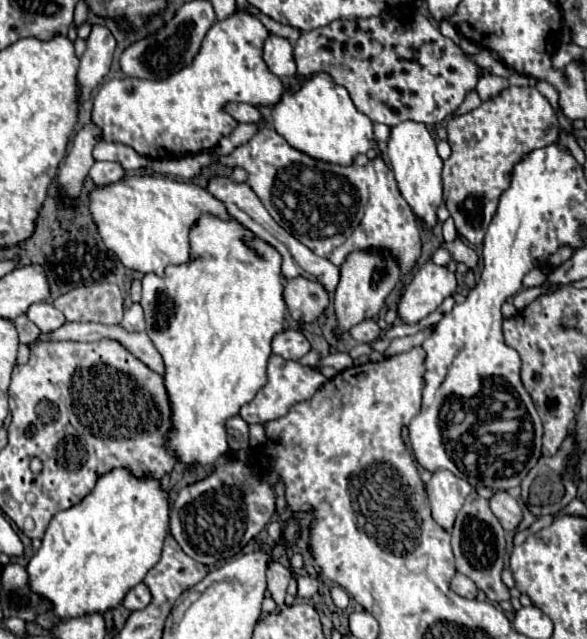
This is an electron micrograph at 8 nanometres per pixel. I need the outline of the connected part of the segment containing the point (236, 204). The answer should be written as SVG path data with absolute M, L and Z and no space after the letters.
M219 176L219 178L213 178L213 180L209 182L207 190L227 206L229 214L231 214L237 222L241 222L241 224L243 224L247 230L251 230L259 240L267 242L269 246L273 246L273 248L281 254L281 260L283 260L283 262L281 262L281 272L285 274L285 278L303 276L303 278L307 278L307 280L313 280L313 282L321 284L327 292L335 292L335 288L337 288L337 284L339 284L339 278L341 278L339 268L333 266L327 258L321 258L321 256L313 254L305 244L297 242L287 230L283 230L283 228L271 218L271 214L263 208L263 204L259 202L259 198L253 194L253 190L251 190L245 182L243 182L243 184L233 184L231 178Z

